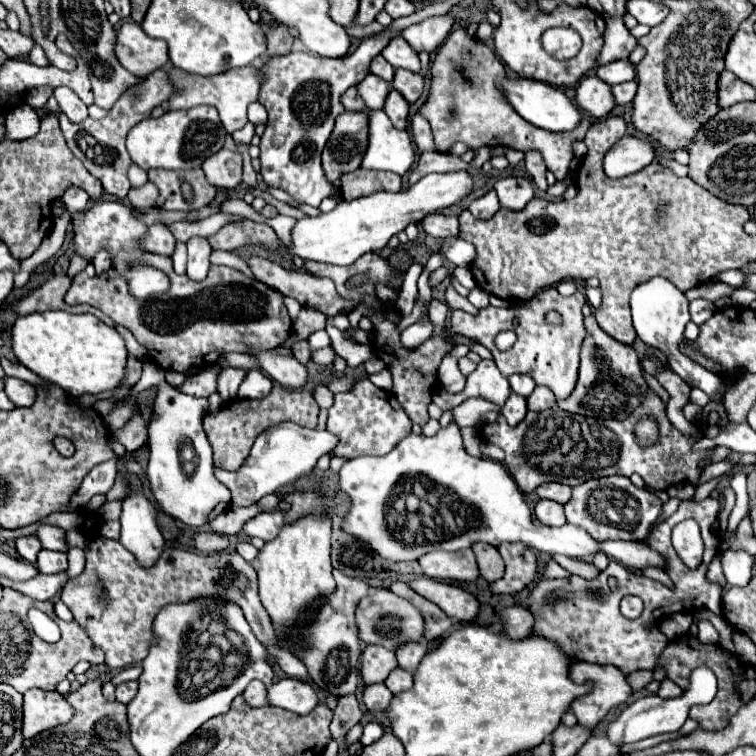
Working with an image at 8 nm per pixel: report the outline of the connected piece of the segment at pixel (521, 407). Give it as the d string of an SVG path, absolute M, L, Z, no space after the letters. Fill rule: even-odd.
M511 394L509 400L507 400L507 404L503 406L501 414L509 422L509 426L519 424L525 418L525 414L527 414L527 400L523 396L519 396L519 394Z

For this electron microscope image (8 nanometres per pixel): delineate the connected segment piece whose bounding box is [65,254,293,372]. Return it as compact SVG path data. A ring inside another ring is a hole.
M147 254L143 262L163 270L171 278L169 292L147 300L133 300L127 284L113 270L95 278L79 272L65 294L65 302L71 306L95 306L115 324L129 328L137 342L149 350L149 358L163 370L185 372L187 366L203 370L205 366L217 364L221 354L271 350L279 346L293 328L283 294L255 278L245 276L241 270L211 266L207 278L203 282L195 282L187 276L177 276L173 272L171 258L167 256Z

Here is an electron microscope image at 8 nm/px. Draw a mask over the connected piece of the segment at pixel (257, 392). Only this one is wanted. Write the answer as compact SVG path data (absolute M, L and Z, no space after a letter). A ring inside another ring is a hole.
M249 370L247 378L239 386L239 398L247 400L259 400L265 398L273 388L271 378L267 378L261 370Z

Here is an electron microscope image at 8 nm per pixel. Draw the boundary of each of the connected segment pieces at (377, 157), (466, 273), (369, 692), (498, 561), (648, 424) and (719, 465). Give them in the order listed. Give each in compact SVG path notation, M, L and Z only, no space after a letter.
M365 110L369 118L369 146L363 170L387 170L403 176L409 172L415 152L407 130L397 130L383 110Z
M453 268L453 278L457 278L457 282L467 290L473 288L473 274L469 268Z
M385 684L365 686L363 702L365 702L365 706L367 706L371 712L383 712L383 710L387 710L387 706L391 704L391 698L393 698L393 694L387 690Z
M477 542L477 544L473 544L473 552L475 552L477 562L479 562L479 572L489 584L503 576L505 564L503 564L503 558L495 546Z
M643 418L643 420L637 424L635 432L637 432L641 444L651 444L651 442L655 442L655 438L657 438L657 424L655 424L653 418Z
M726 460L711 464L709 467L704 469L699 478L699 482L707 482L712 478L721 476L725 473L729 473L736 466L733 462L727 462Z

